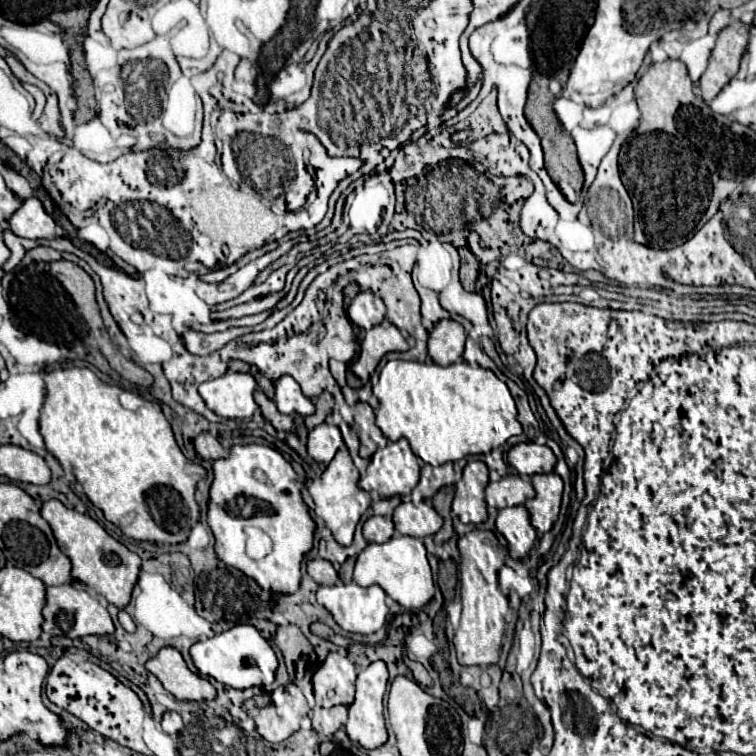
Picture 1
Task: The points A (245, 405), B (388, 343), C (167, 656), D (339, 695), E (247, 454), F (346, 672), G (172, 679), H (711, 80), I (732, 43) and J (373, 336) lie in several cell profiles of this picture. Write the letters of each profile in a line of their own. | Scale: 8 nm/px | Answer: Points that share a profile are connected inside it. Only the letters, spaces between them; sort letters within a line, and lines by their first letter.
A
B J
C G
D F
E
H I

